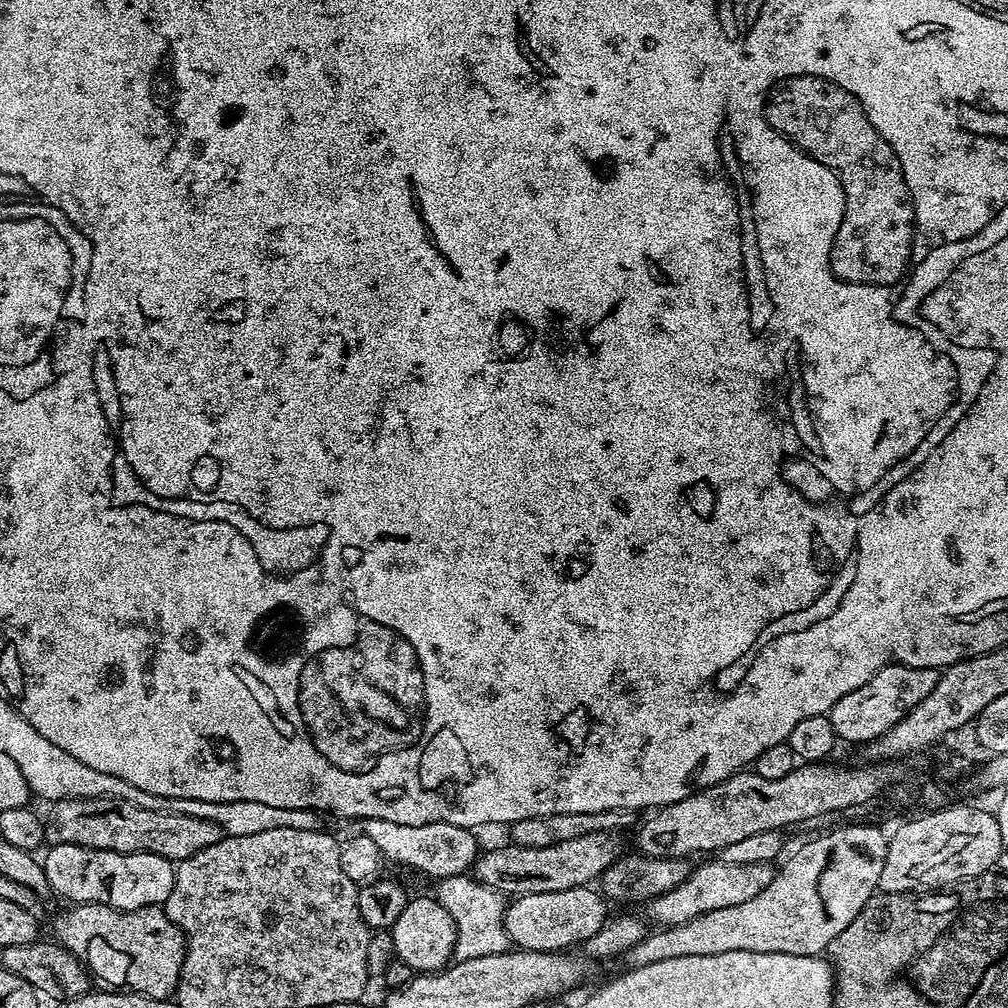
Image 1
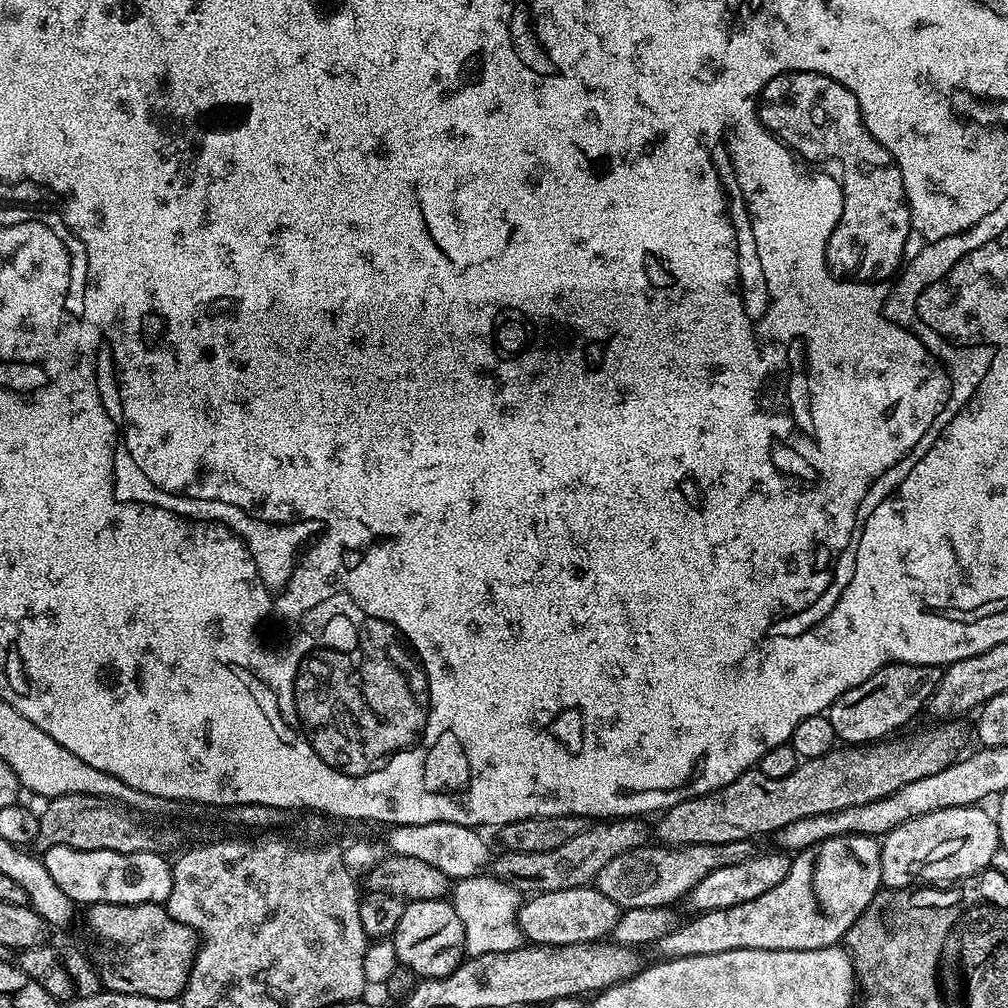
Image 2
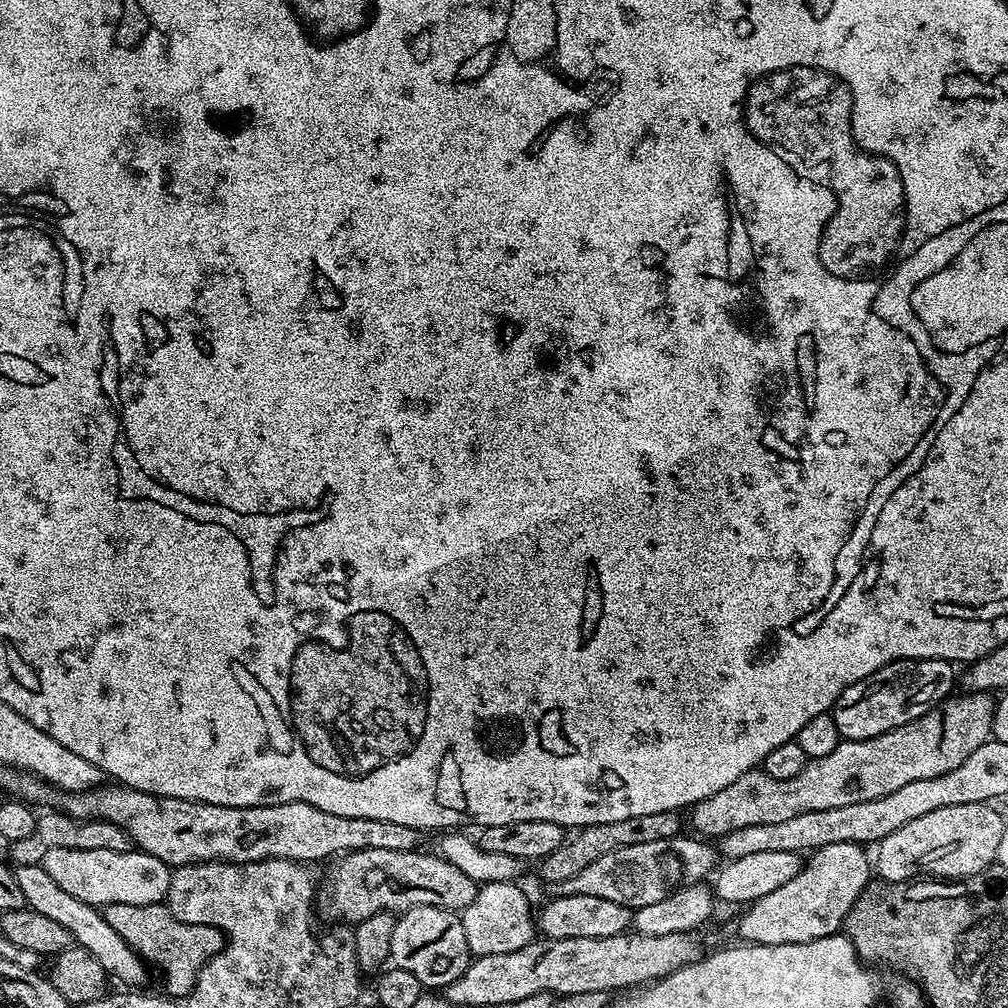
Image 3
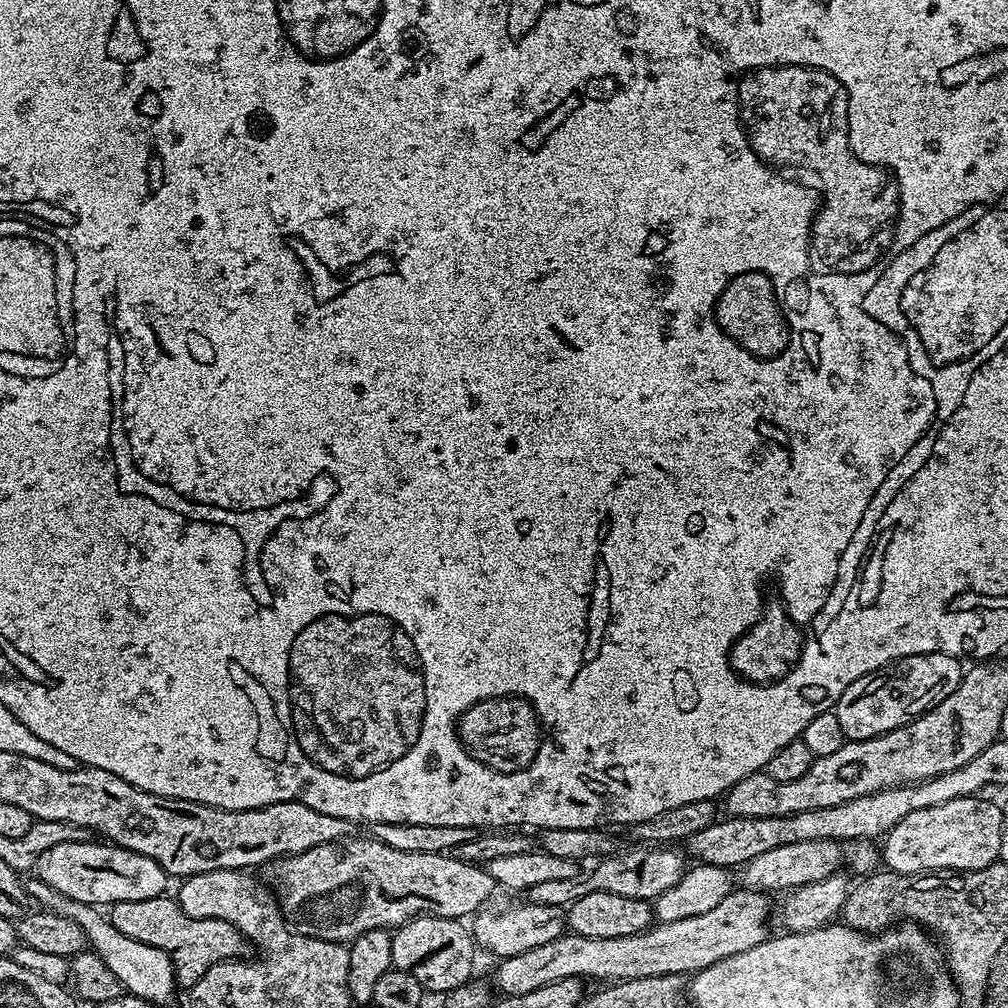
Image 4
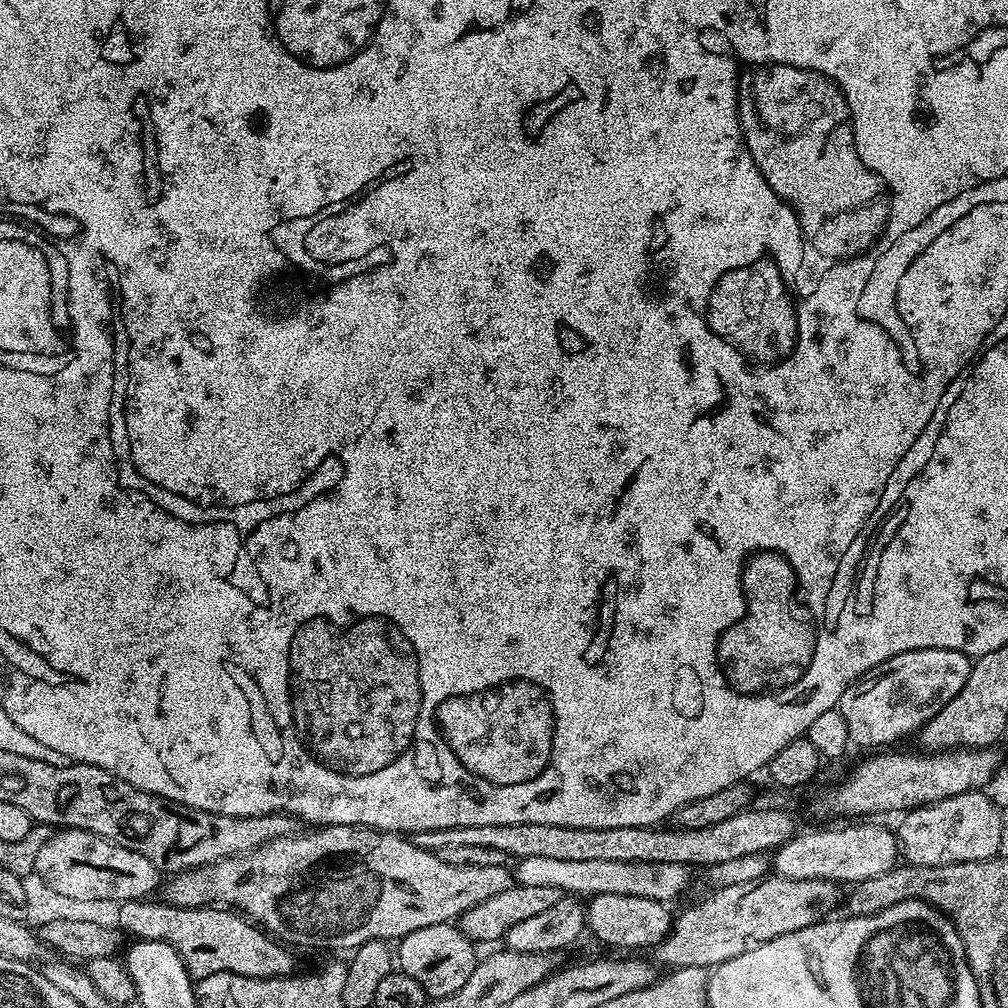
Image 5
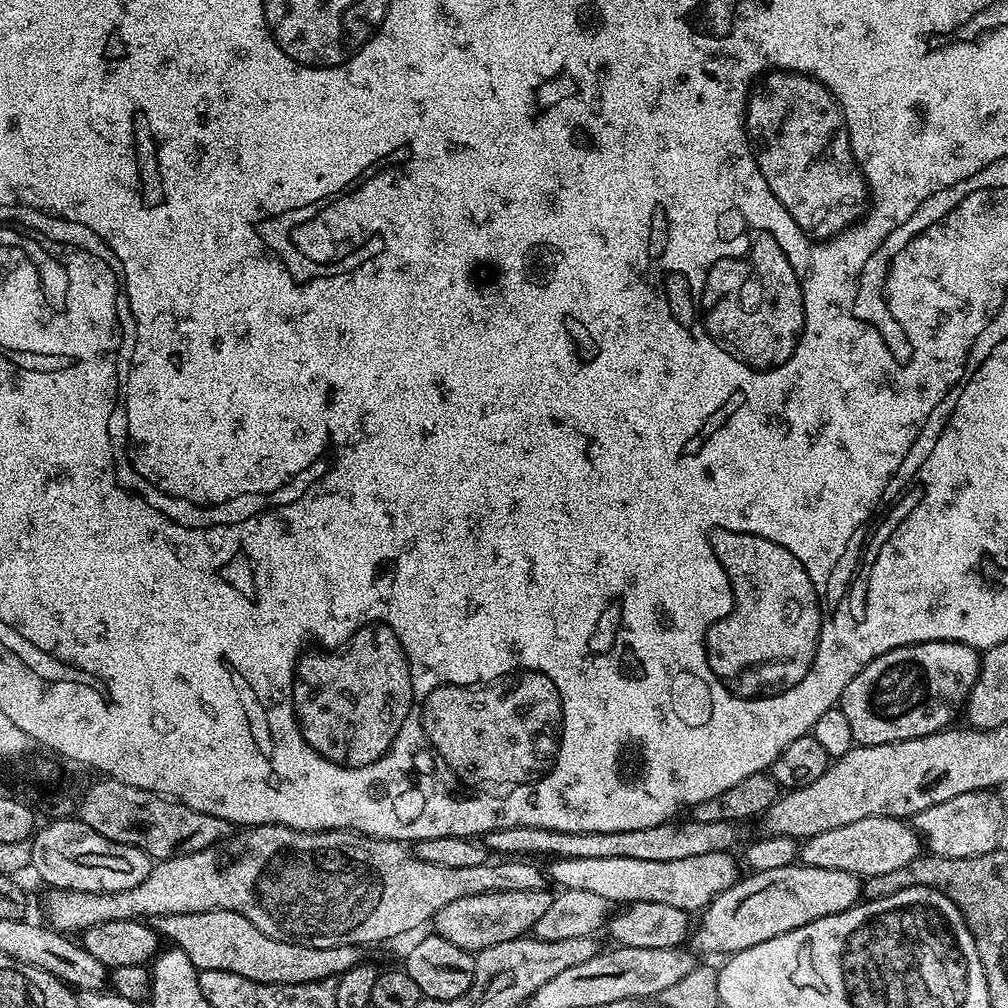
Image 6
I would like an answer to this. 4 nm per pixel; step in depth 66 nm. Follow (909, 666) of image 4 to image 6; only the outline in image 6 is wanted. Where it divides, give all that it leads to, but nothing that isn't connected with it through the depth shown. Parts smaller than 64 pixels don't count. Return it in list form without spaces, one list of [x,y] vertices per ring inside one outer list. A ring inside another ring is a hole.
[[[931,640],[925,644],[911,644],[890,650],[870,661],[846,686],[838,707],[850,721],[850,734],[857,745],[893,744],[942,732],[963,709],[968,692],[980,673],[982,656],[977,649],[945,640]]]

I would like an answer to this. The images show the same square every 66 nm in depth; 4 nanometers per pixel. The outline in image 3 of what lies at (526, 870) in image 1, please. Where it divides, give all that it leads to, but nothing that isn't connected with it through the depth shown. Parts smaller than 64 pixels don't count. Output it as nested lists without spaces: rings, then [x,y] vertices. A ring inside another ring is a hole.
[[[679,811],[663,812],[662,814],[641,814],[638,818],[626,818],[623,822],[606,822],[595,824],[589,828],[579,829],[573,838],[565,839],[554,854],[550,854],[542,861],[539,861],[540,876],[544,882],[553,884],[562,882],[566,878],[574,878],[580,870],[586,870],[590,862],[598,862],[602,854],[610,854],[610,850],[618,850],[622,846],[638,846],[642,842],[654,842],[658,838],[674,838],[681,835]]]

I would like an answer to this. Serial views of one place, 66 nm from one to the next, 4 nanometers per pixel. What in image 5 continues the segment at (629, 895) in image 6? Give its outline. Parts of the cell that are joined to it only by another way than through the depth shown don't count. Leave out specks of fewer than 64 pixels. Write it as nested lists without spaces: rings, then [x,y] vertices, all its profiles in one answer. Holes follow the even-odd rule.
[[[554,858],[516,860],[514,880],[522,886],[554,886],[561,894],[591,898],[598,894],[630,894],[673,902],[688,888],[693,873],[686,864],[639,864],[638,862],[569,862]]]

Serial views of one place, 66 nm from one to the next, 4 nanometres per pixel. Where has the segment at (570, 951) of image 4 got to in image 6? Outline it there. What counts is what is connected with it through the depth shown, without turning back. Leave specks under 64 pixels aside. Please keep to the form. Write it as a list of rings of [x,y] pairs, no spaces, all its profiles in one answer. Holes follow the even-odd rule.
[[[797,862],[778,866],[778,870],[752,872],[737,880],[734,886],[722,890],[722,894],[714,897],[699,913],[700,921],[697,924],[695,921],[690,932],[690,944],[697,953],[741,952],[818,918],[850,910],[861,896],[861,877],[837,868],[819,868]]]

